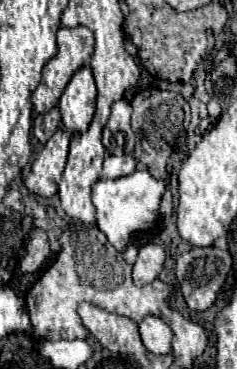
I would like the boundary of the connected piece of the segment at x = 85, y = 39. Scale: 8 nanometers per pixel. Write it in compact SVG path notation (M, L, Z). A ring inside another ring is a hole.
M77 26L77 28L61 28L57 32L57 56L53 56L45 68L43 68L43 76L41 76L41 82L37 86L37 90L33 92L33 108L37 114L45 114L47 110L51 110L53 106L57 106L59 102L59 96L63 92L63 88L67 86L67 82L71 80L71 76L89 62L89 56L91 56L91 50L93 50L93 34L91 30L87 30L85 26Z

